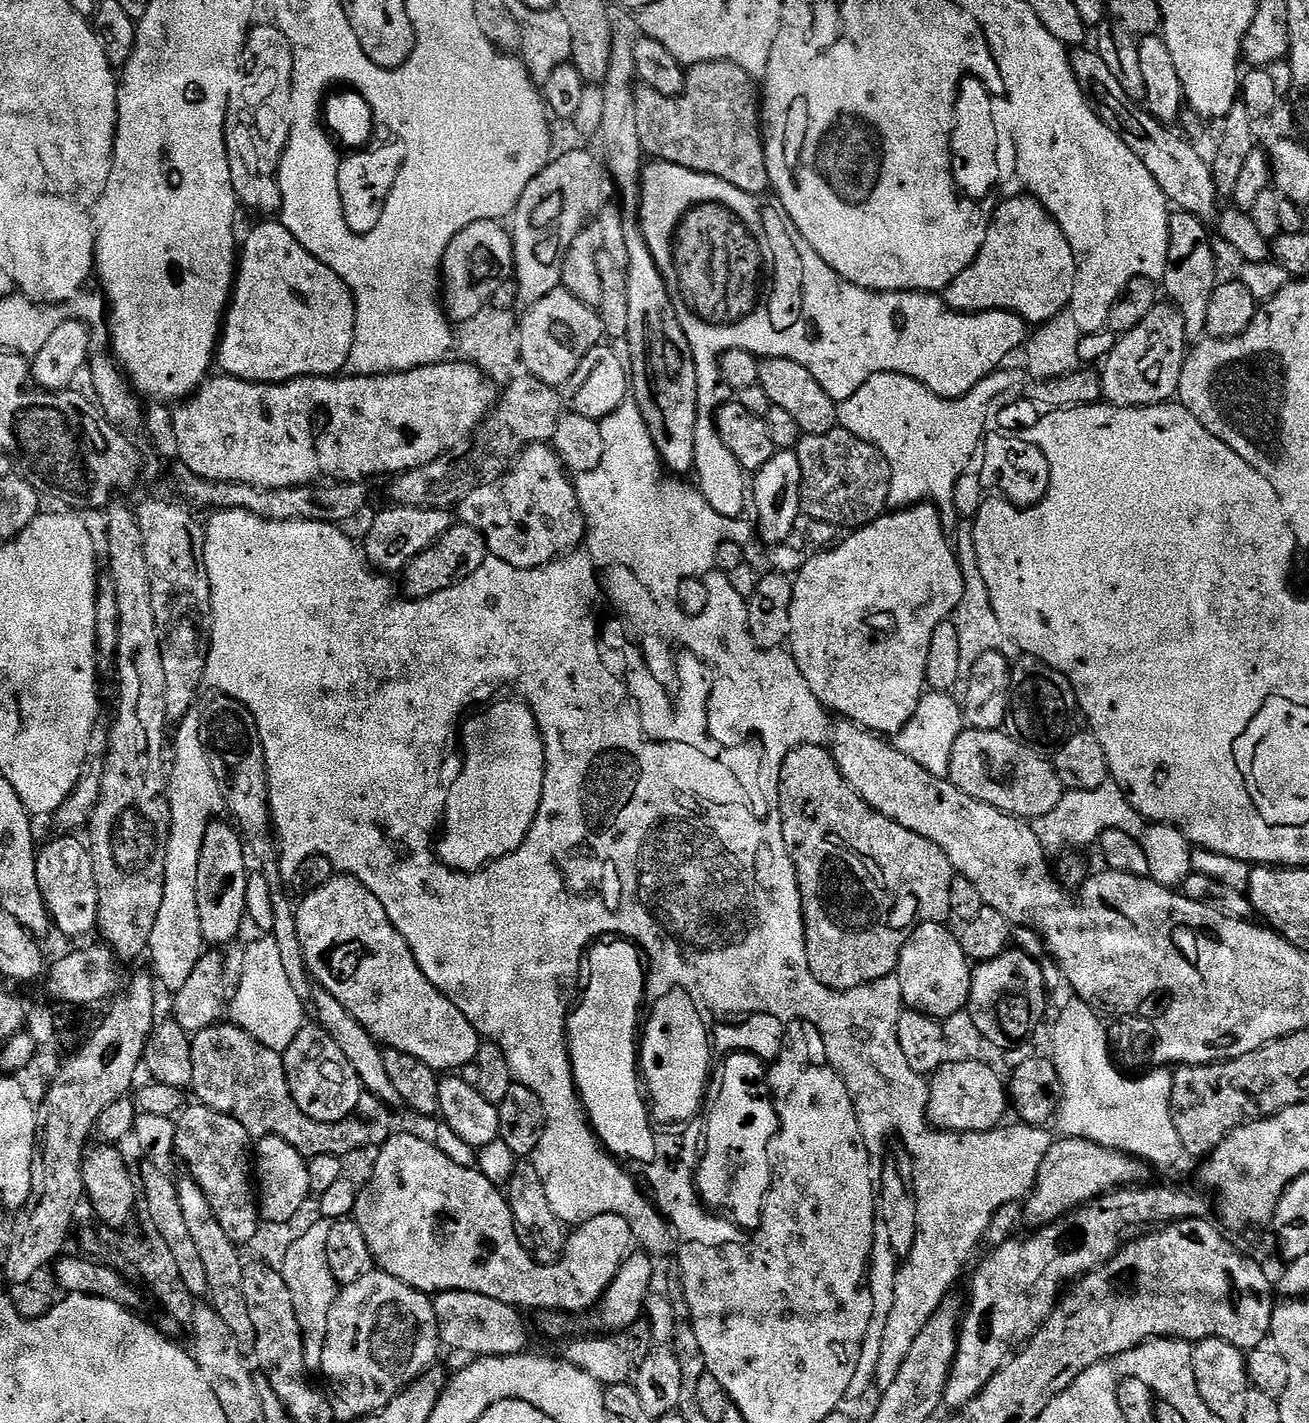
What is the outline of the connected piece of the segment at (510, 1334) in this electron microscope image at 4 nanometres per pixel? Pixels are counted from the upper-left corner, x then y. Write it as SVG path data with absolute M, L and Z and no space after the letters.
M441 1292L435 1297L436 1327L445 1345L469 1352L472 1358L502 1357L523 1353L529 1346L528 1332L519 1311L510 1304L486 1298L473 1292Z

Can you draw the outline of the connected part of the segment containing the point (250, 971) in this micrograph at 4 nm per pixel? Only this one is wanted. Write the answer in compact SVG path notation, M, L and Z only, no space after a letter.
M266 934L262 938L265 944L257 944L248 952L247 968L244 969L244 983L240 987L240 995L237 996L235 1004L235 1016L239 1021L239 1028L246 1031L250 1028L249 1035L256 1032L253 1039L259 1040L261 1037L267 1041L265 1047L283 1050L290 1046L290 1042L294 1042L294 1038L305 1027L304 1020L304 1004L300 1001L297 985L286 974L286 966L282 966L282 950L278 950L278 942L275 935Z

